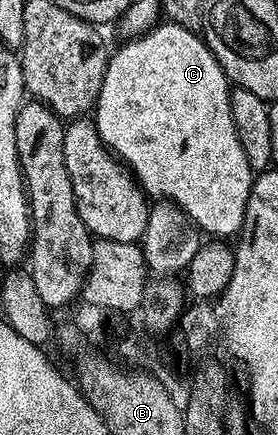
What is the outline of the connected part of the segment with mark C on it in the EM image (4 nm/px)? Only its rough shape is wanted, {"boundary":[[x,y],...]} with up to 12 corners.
{"boundary":[[161,22],[109,57],[95,123],[146,193],[236,237],[255,173],[231,81]]}

